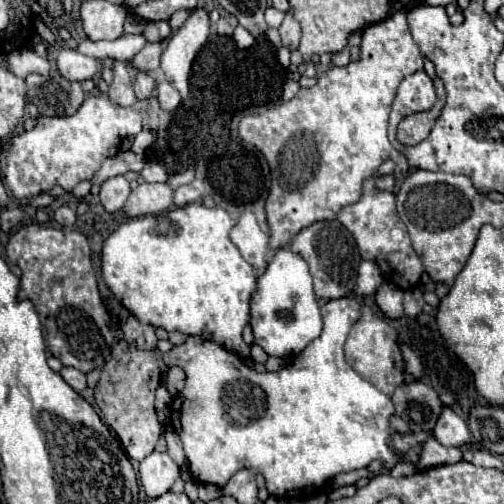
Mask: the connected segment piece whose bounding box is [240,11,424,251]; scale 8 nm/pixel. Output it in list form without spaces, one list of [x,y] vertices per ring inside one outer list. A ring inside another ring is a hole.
[[[396,11],[390,15],[390,19],[366,27],[360,49],[360,61],[348,63],[346,67],[330,67],[318,77],[314,87],[300,87],[294,99],[270,107],[264,113],[246,115],[240,121],[240,137],[262,151],[272,171],[272,187],[266,199],[266,217],[270,227],[268,249],[272,251],[288,247],[300,229],[316,221],[330,221],[342,207],[358,201],[364,179],[372,177],[386,159],[396,163],[398,177],[404,177],[410,171],[406,157],[392,147],[386,133],[392,101],[400,81],[404,75],[422,71],[424,67],[424,57],[408,31],[406,11]]]

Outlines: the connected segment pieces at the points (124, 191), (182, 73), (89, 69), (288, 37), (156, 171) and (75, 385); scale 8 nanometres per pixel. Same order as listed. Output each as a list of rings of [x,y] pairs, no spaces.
[[[118,175],[118,177],[110,177],[102,183],[102,189],[100,189],[100,203],[104,205],[104,209],[108,213],[116,213],[124,207],[126,199],[130,195],[130,185],[128,181]]]
[[[204,9],[192,11],[186,23],[170,37],[162,53],[162,73],[178,89],[180,97],[188,95],[188,77],[192,61],[210,35],[210,19]]]
[[[62,49],[58,55],[58,71],[70,81],[86,81],[98,75],[102,69],[100,61],[88,55],[82,55],[76,49]]]
[[[288,11],[282,25],[278,27],[280,35],[282,35],[282,45],[290,51],[296,51],[298,49],[298,43],[300,43],[300,37],[302,37],[302,27],[300,23],[294,19],[294,15]]]
[[[156,161],[147,162],[140,175],[147,182],[166,182],[168,180],[167,172]]]
[[[62,367],[62,371],[60,371],[60,375],[62,375],[62,379],[74,389],[74,391],[78,391],[78,393],[82,393],[84,389],[86,389],[86,375],[84,373],[80,373],[78,369],[72,369],[72,367]]]

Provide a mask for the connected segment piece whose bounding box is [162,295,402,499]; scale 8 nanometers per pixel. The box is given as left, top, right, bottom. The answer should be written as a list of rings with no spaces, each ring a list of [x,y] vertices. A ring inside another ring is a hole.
[[[350,295],[326,301],[320,307],[324,317],[322,335],[312,341],[298,357],[294,357],[282,373],[258,373],[226,351],[214,341],[202,337],[188,337],[186,343],[176,345],[162,359],[166,365],[182,365],[186,371],[186,387],[172,405],[172,423],[180,435],[190,465],[192,477],[200,483],[224,487],[228,479],[240,469],[262,473],[268,483],[268,493],[278,499],[288,499],[292,493],[306,487],[322,487],[338,473],[368,467],[378,459],[386,469],[392,469],[402,457],[390,443],[396,435],[390,419],[394,405],[388,395],[378,391],[372,383],[362,379],[344,361],[344,341],[352,325],[360,319],[360,303]]]

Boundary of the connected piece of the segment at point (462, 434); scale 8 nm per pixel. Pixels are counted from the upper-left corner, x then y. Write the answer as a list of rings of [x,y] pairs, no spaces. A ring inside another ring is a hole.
[[[444,407],[434,427],[434,439],[446,447],[460,447],[468,443],[470,431],[458,413],[454,413],[450,407]]]

